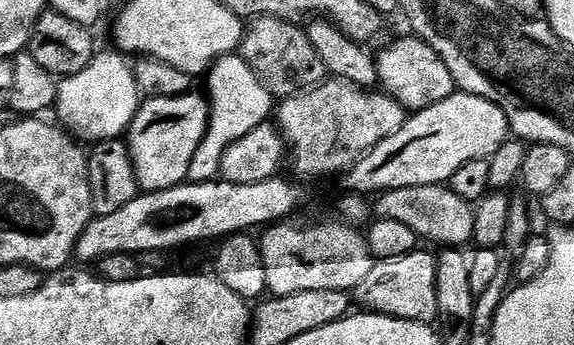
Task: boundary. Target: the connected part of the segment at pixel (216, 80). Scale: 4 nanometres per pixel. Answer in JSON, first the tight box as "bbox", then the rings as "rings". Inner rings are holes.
{"bbox":[187,54,273,184],"rings":[[[232,54],[216,60],[206,73],[206,80],[208,88],[206,91],[209,93],[211,106],[211,122],[207,126],[207,137],[201,142],[189,166],[187,180],[192,184],[216,179],[227,148],[233,146],[233,142],[245,138],[249,130],[257,130],[257,126],[268,123],[273,116],[271,91],[259,81],[259,75],[244,62],[242,55]]]}

